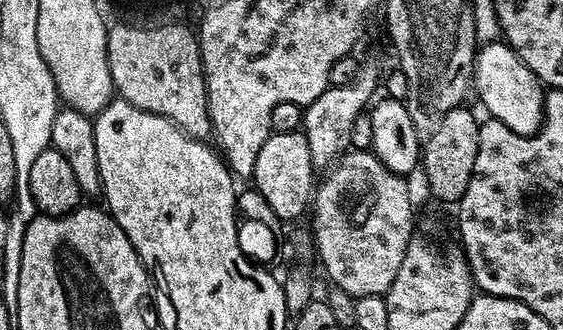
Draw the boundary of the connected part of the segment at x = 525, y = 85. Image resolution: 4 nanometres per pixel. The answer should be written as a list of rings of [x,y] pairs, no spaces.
[[[505,41],[487,42],[477,51],[472,86],[475,91],[478,89],[478,98],[482,101],[483,108],[487,110],[485,113],[500,120],[500,124],[512,128],[512,132],[534,134],[542,127],[542,118],[546,115],[544,87],[532,72],[532,68],[528,68],[528,64],[524,64],[524,60],[520,60],[520,56],[506,45]]]

